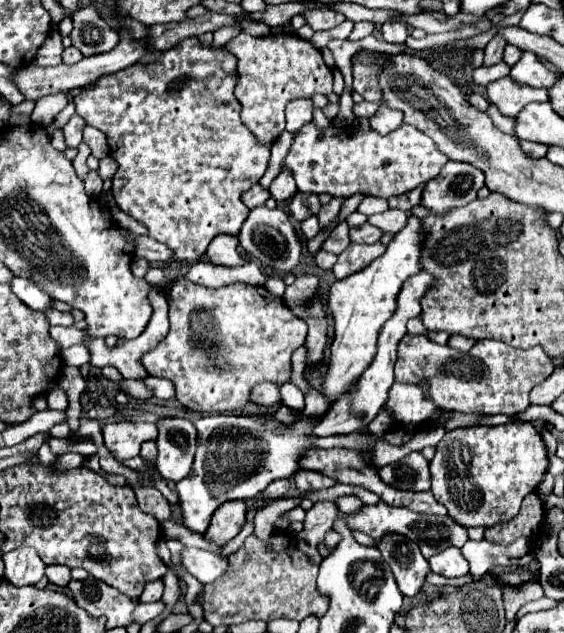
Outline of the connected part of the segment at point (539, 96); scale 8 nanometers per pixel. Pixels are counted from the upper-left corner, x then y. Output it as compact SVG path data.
M503 76L487 86L489 100L505 114L517 116L531 102L547 102L545 88L531 88L515 82L511 76Z

